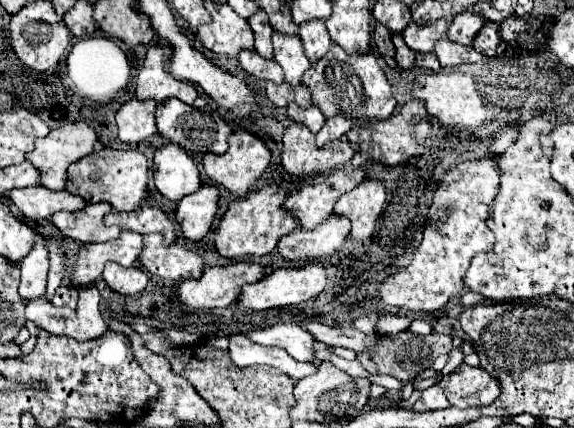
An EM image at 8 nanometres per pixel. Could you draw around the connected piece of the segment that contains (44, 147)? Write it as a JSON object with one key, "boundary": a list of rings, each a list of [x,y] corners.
{"boundary":[[[70,122],[62,128],[54,128],[50,130],[50,134],[46,138],[38,138],[36,140],[36,148],[26,154],[26,158],[42,172],[42,180],[40,184],[50,188],[50,190],[64,190],[66,186],[66,170],[72,162],[76,162],[78,158],[84,158],[86,154],[94,152],[94,144],[98,142],[98,136],[94,132],[92,126],[88,126],[86,122]]]}

